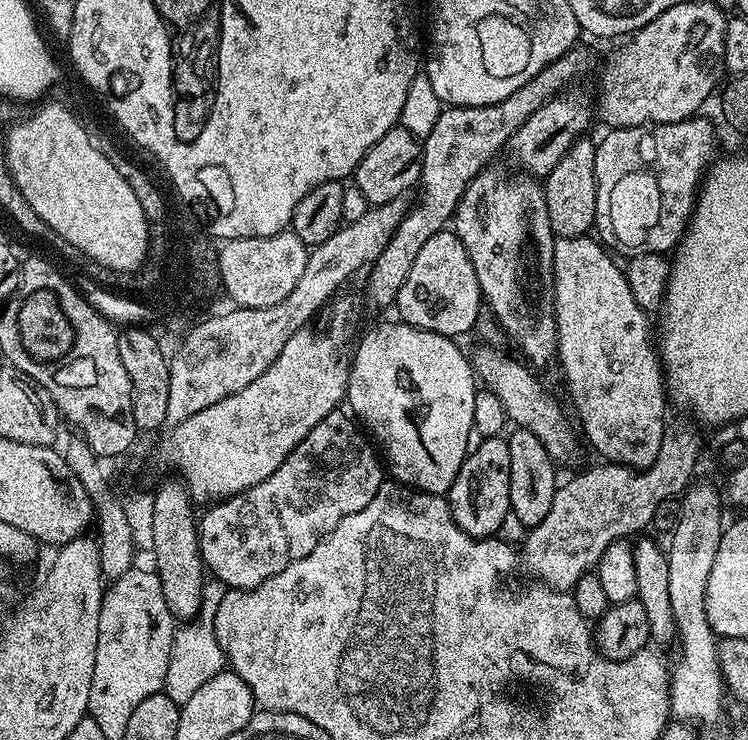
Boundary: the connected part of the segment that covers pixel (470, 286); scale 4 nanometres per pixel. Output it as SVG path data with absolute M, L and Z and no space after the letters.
M445 230L434 234L422 246L410 275L402 282L394 308L400 311L403 323L434 334L460 338L476 324L482 312L482 293L478 286L478 274L474 274L474 262L466 254L466 246L456 237L455 231Z

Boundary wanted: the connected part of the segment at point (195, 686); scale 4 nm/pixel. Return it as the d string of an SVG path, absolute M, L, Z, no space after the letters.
M212 578L204 585L204 601L200 607L200 614L191 622L184 622L175 629L173 638L173 649L170 650L169 669L166 672L165 684L163 691L168 693L171 700L175 700L177 704L182 705L193 696L196 690L201 689L206 682L210 682L210 678L214 678L219 672L225 671L226 661L224 659L224 651L222 646L218 646L218 638L214 632L214 616L218 614L218 608L222 602L226 589L221 580Z

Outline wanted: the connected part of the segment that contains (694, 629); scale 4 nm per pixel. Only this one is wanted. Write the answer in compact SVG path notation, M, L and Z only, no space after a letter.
M699 482L693 483L683 493L680 508L681 517L670 533L672 541L666 544L670 566L670 604L680 644L680 657L670 668L670 712L677 720L716 724L724 716L726 685L716 653L718 637L706 618L706 582L710 582L714 558L718 558L718 550L726 536L724 516L720 513L719 494L710 485Z

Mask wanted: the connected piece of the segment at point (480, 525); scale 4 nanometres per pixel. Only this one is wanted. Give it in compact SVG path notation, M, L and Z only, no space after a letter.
M490 436L479 441L480 445L473 447L468 455L464 457L462 466L446 493L446 499L452 508L454 522L466 534L477 538L492 538L499 533L502 522L510 515L510 450L507 439L500 436Z

